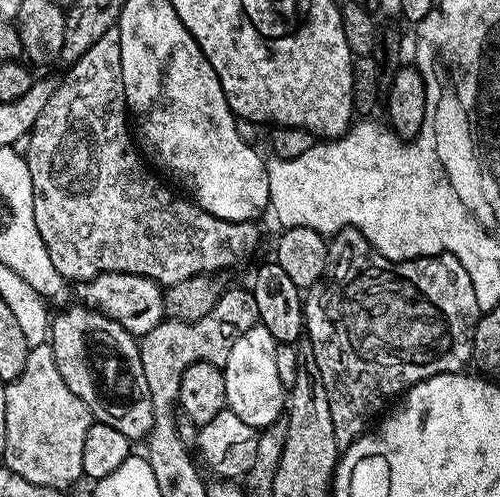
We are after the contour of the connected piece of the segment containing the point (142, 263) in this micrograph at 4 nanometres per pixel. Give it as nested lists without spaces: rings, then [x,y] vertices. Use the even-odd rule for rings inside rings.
[[[118,27],[108,28],[108,32],[104,32],[104,36],[100,36],[100,40],[96,40],[96,44],[92,44],[92,48],[88,48],[88,52],[84,52],[82,59],[73,63],[67,70],[70,71],[67,72],[66,79],[59,86],[57,84],[51,99],[44,107],[44,112],[40,113],[40,118],[31,128],[28,141],[25,143],[25,145],[27,144],[26,150],[24,149],[24,157],[28,170],[31,172],[32,188],[34,189],[36,227],[39,228],[40,237],[44,240],[44,247],[48,250],[48,256],[51,258],[52,264],[55,265],[56,272],[63,280],[70,281],[71,278],[71,283],[77,284],[87,282],[88,279],[101,274],[135,274],[151,278],[152,281],[165,288],[172,284],[180,284],[182,280],[188,280],[197,274],[218,274],[223,272],[222,270],[230,270],[233,266],[248,261],[258,246],[258,230],[254,222],[220,220],[216,216],[204,212],[189,197],[177,198],[165,186],[167,183],[161,177],[158,177],[159,179],[153,178],[146,171],[147,163],[144,161],[143,155],[136,149],[136,142],[132,137],[132,126],[128,121],[124,80],[120,72],[120,32]]]

